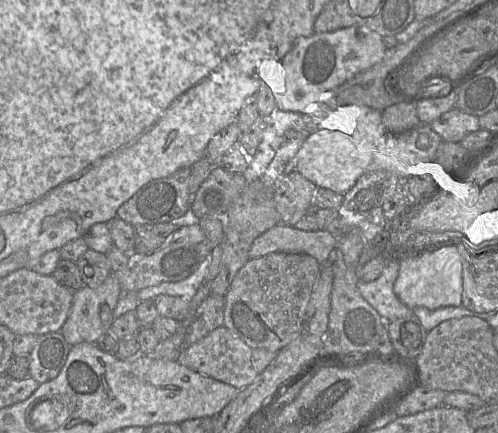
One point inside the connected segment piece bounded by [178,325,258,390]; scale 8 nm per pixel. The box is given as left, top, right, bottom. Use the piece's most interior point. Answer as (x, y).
(222, 355)

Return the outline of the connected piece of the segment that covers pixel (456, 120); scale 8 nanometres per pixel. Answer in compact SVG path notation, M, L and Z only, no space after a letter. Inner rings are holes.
M455 107L428 125L442 138L443 142L454 143L460 143L467 134L480 129L478 117Z

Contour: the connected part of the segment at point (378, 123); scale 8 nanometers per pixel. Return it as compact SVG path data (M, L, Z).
M352 113L337 119L331 127L317 129L304 140L297 156L297 167L306 179L318 188L345 194L366 171L375 148L389 134L380 118L373 113Z

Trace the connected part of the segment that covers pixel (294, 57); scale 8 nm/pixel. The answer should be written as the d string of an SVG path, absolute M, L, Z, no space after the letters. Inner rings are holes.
M360 26L297 39L275 71L277 108L301 112L311 103L328 100L345 82L381 61L385 51L383 37Z

